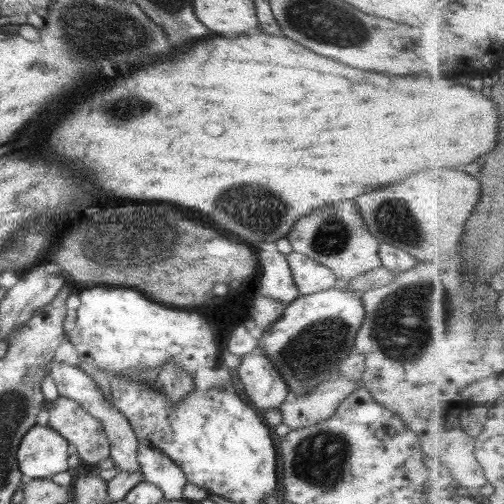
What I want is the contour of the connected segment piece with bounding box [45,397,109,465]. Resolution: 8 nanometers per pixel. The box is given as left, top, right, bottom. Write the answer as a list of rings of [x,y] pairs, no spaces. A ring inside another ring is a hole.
[[[58,397],[47,402],[45,409],[48,414],[46,426],[75,446],[75,460],[97,465],[109,457],[109,443],[102,424],[87,414],[79,403]]]

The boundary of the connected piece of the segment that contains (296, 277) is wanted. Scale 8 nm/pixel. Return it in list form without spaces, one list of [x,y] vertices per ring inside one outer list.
[[[291,251],[286,254],[286,261],[299,295],[315,294],[338,284],[335,275],[326,266],[308,256]]]

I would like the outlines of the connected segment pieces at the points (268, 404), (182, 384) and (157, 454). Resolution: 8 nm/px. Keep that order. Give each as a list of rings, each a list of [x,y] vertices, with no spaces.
[[[258,347],[241,357],[235,370],[237,381],[243,385],[242,396],[253,408],[264,411],[278,408],[289,397],[289,391],[277,375],[277,370]]]
[[[163,364],[158,370],[157,380],[157,386],[167,403],[177,403],[183,395],[194,390],[192,378],[175,364]]]
[[[138,446],[135,458],[143,480],[156,486],[163,493],[163,500],[183,500],[181,489],[186,478],[163,452],[149,446]]]

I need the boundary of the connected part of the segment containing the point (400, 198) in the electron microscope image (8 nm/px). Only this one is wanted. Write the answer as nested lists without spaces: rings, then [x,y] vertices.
[[[429,168],[415,172],[399,184],[355,196],[367,230],[379,243],[387,243],[414,256],[417,261],[435,259],[455,250],[465,234],[466,222],[482,199],[477,178],[453,168]]]

